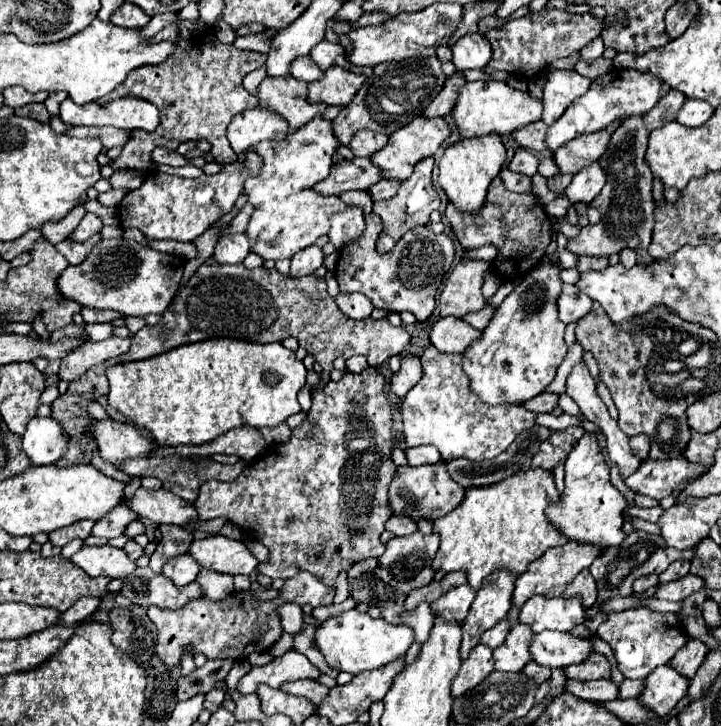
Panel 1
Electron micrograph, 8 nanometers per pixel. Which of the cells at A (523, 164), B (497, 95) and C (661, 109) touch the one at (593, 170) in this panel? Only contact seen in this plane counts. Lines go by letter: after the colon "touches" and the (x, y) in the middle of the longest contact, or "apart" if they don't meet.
A: apart
B: apart
C: touches (605, 180)

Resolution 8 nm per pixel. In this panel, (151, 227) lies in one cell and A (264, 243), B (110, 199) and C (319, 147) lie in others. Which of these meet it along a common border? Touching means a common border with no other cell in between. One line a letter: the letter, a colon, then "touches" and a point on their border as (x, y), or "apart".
A: apart
B: touches (122, 199)
C: touches (255, 175)

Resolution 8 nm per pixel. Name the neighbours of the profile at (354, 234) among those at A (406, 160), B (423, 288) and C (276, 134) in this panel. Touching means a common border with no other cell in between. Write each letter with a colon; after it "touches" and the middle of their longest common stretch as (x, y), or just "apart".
A: apart
B: touches (359, 237)
C: apart

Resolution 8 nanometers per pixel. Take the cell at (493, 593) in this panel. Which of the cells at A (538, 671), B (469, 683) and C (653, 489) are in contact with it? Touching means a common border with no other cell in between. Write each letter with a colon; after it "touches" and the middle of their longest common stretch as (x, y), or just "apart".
A: apart
B: touches (470, 651)
C: apart

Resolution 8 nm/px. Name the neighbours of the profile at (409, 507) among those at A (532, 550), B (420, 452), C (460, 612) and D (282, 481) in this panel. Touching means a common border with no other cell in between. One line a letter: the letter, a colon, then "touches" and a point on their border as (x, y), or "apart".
A: touches (454, 508)
B: touches (423, 463)
C: apart
D: touches (387, 492)

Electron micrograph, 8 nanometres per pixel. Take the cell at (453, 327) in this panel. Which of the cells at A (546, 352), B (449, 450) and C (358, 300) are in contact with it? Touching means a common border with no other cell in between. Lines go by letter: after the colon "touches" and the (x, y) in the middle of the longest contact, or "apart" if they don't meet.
A: touches (471, 340)
B: touches (444, 352)
C: apart

